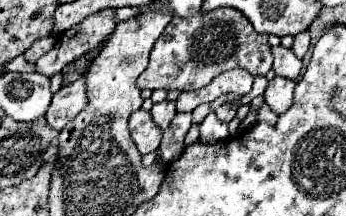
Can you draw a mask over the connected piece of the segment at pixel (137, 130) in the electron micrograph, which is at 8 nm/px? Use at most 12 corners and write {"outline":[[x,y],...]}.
{"outline":[[149,111],[129,119],[131,139],[141,155],[159,149],[161,129]]}

